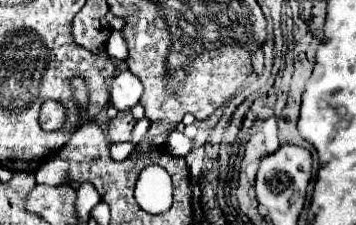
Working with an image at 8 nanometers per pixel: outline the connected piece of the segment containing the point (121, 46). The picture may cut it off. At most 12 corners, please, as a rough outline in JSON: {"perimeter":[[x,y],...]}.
{"perimeter":[[112,30],[106,50],[112,58],[126,60],[128,48],[118,30]]}

